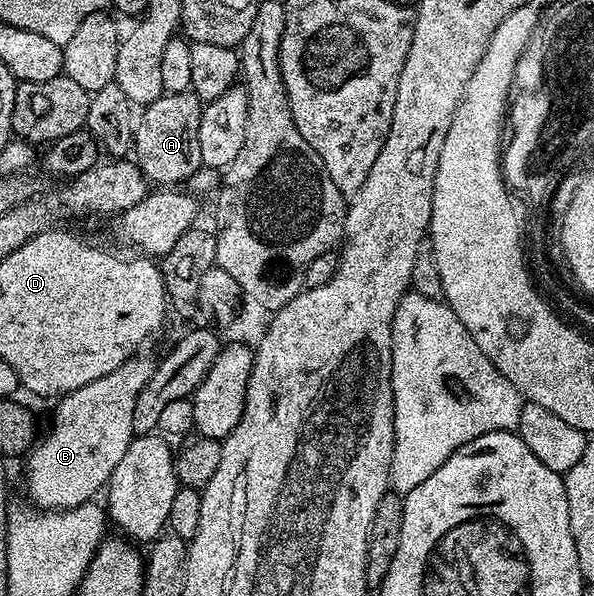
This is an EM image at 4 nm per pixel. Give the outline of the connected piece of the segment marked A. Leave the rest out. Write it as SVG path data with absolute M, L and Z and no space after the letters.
M192 89L183 93L162 93L158 99L144 108L145 111L135 123L132 135L132 150L137 150L135 162L141 167L150 180L158 179L161 185L177 185L186 177L202 168L199 157L199 125L201 124L201 98Z

